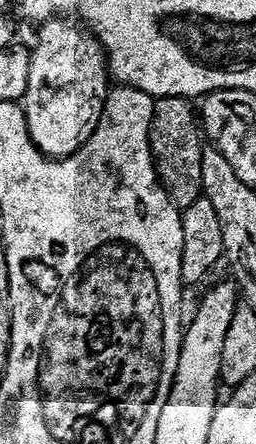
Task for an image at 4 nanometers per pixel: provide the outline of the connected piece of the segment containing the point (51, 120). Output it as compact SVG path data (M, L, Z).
M59 17L37 28L38 44L33 44L30 52L27 93L20 103L26 113L30 140L43 155L53 160L75 155L92 137L102 119L108 94L106 52L89 30L70 21Z

